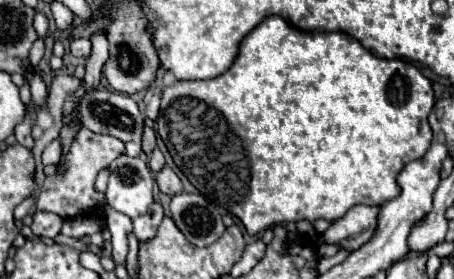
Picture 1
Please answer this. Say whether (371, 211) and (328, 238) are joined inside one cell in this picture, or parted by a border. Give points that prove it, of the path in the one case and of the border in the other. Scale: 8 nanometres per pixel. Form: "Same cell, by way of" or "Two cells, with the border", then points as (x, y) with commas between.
Same cell, by way of (339, 227)

